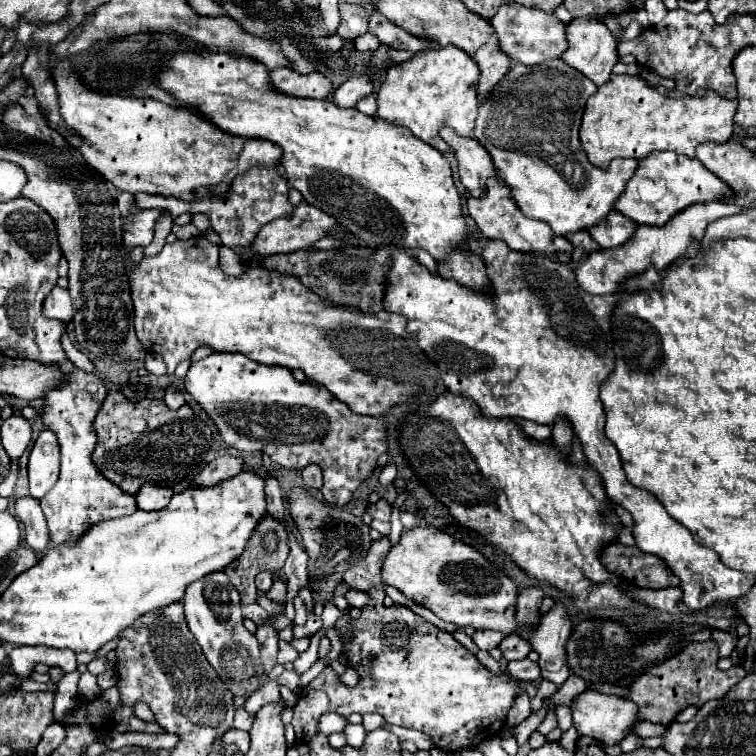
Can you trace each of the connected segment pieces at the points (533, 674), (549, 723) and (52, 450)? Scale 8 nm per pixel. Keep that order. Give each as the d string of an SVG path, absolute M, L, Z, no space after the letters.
M523 658L523 660L509 662L507 664L507 674L513 676L515 680L533 682L533 680L537 680L541 676L541 670L539 670L539 664L537 662L531 662L529 658Z
M551 706L551 708L549 708L547 718L545 718L545 720L543 720L543 724L537 728L537 732L541 732L543 736L547 736L553 728L557 728L557 720L555 720L555 706Z
M43 430L29 454L29 492L43 498L59 478L59 444L55 434Z

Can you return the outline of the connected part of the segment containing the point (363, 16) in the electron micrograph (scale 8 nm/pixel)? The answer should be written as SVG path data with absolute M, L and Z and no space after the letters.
M343 4L341 24L337 34L345 40L355 40L367 32L367 10L363 4Z

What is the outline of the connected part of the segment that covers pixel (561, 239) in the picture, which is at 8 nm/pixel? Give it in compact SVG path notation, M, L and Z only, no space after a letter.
M487 178L487 194L483 194L483 198L467 196L467 210L469 210L469 216L475 220L475 224L479 226L479 230L483 232L483 236L503 240L503 242L507 242L507 246L511 250L539 252L539 254L547 254L547 256L551 256L555 252L573 250L571 242L565 236L555 234L551 230L551 226L547 226L547 222L525 218L521 214L521 210L515 206L513 198L509 196L509 190L505 186L501 186L499 182L495 182L495 178Z

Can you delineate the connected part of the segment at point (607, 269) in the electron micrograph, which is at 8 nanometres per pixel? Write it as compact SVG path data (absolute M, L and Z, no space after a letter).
M695 202L695 206L687 206L683 214L675 214L667 226L637 226L633 238L629 238L623 246L609 248L609 250L595 250L589 254L589 258L575 270L579 286L589 294L615 294L615 290L621 288L621 284L647 270L651 264L657 270L663 270L669 266L675 258L679 258L687 246L693 240L701 240L705 234L705 228L725 216L741 214L745 208L733 204L733 202Z

